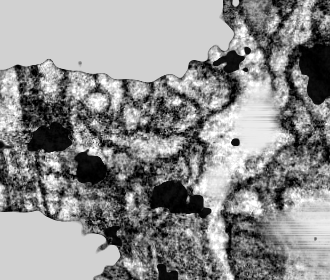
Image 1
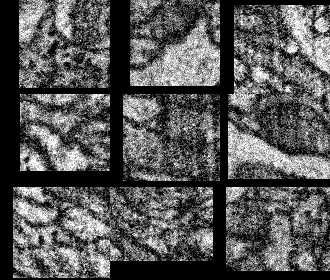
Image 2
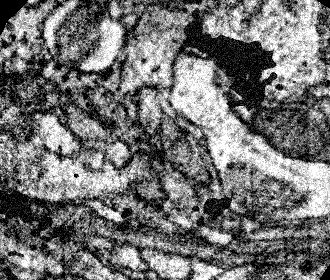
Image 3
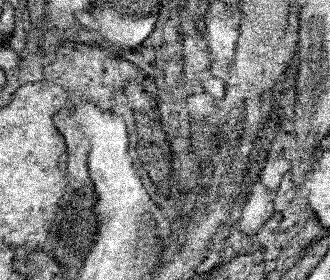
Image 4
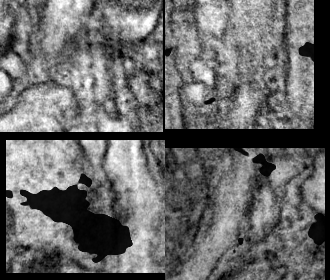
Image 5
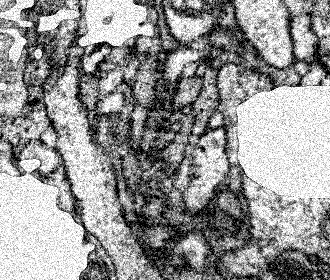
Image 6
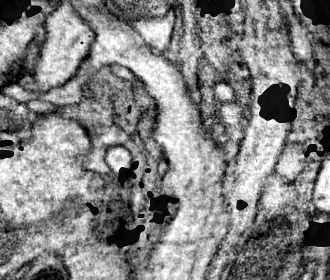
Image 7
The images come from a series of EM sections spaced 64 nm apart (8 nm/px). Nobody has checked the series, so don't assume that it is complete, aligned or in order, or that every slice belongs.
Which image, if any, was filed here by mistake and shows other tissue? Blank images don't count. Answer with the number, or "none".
none

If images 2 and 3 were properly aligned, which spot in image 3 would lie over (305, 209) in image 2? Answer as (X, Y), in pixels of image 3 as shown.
(155, 113)

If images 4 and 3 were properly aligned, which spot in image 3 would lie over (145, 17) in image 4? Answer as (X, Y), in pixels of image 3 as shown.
(77, 59)

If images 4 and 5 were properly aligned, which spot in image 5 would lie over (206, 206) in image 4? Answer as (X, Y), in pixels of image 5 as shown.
(213, 216)

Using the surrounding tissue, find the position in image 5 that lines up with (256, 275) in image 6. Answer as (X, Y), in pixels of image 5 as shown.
(77, 266)

